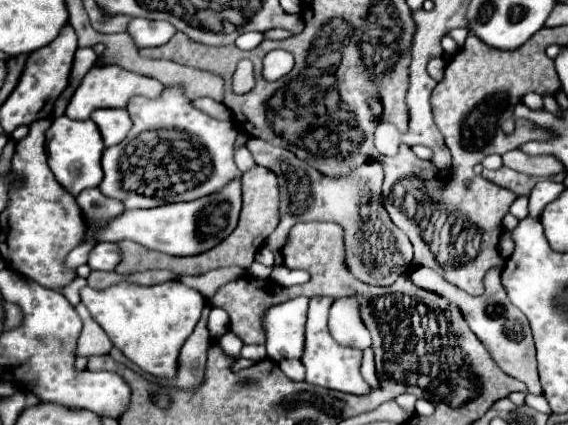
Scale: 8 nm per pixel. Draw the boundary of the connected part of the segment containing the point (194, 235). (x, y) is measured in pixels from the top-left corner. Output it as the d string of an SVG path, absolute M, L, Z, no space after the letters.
M233 180L221 192L205 196L201 200L177 202L151 210L125 210L121 216L117 216L117 220L109 220L109 224L101 228L103 232L101 236L97 236L97 240L99 242L133 240L145 248L153 248L157 252L165 252L171 256L197 256L223 242L235 230L239 210L241 210L241 180Z

